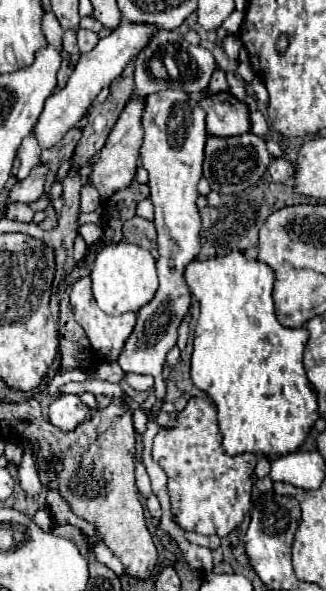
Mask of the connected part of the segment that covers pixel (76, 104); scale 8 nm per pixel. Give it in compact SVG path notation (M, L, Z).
M121 20L121 24L109 36L101 38L91 52L81 54L81 60L77 62L77 66L75 66L71 78L67 80L65 88L63 90L55 90L45 100L45 108L43 108L39 120L33 126L33 134L35 134L37 142L39 142L39 146L41 148L55 146L89 112L89 108L93 106L97 94L105 86L109 86L125 70L125 66L131 60L135 60L139 56L139 52L149 44L149 40L157 34L157 30L159 30L157 26L147 24L147 22L135 24L135 22Z

